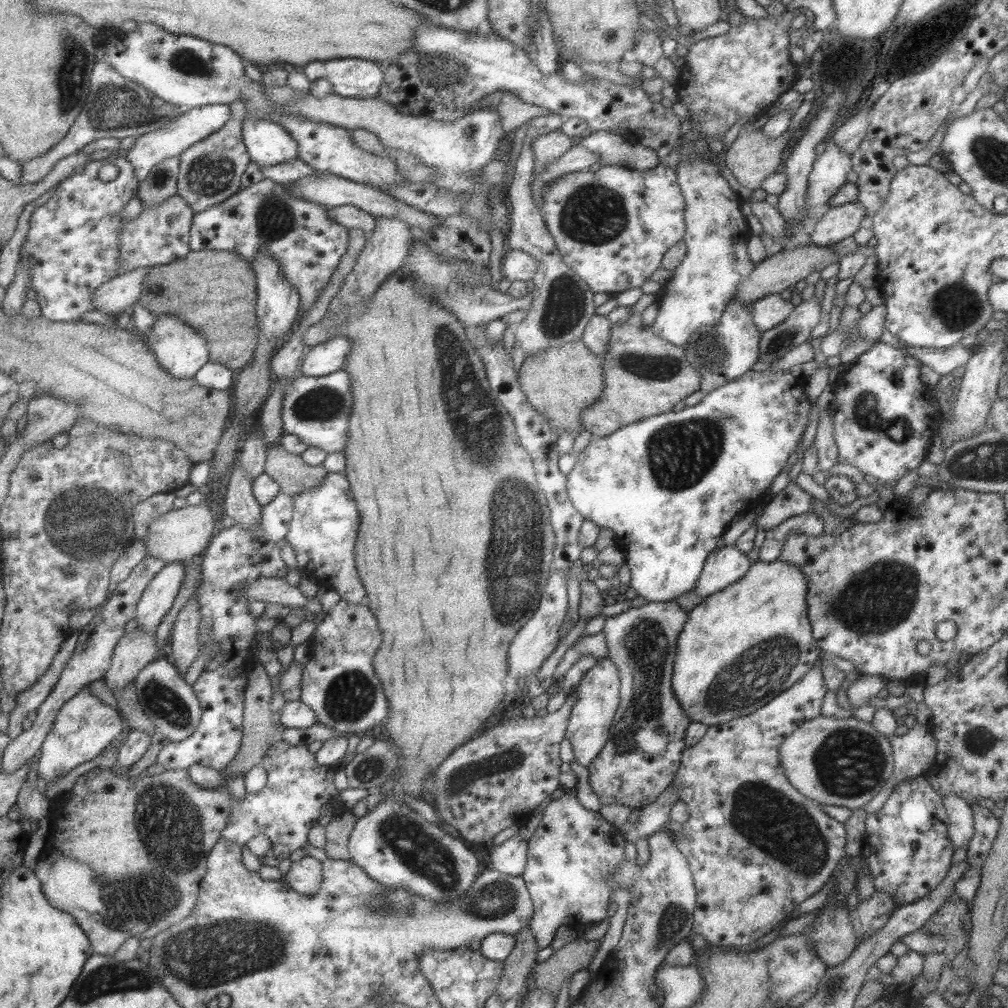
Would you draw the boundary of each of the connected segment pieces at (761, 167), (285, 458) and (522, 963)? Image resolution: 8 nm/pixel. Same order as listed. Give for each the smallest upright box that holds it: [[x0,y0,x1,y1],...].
[[723,130,790,188],[263,443,329,497],[496,922,538,1001]]

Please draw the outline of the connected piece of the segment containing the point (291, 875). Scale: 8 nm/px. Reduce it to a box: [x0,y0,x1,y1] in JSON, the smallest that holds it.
[282,856,323,896]

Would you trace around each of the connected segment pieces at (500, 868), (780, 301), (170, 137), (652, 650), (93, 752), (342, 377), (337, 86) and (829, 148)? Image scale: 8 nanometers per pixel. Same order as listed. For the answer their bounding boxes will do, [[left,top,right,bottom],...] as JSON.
[[490,833,527,876],[751,293,795,332],[125,104,230,182],[586,599,690,809],[37,686,125,784],[281,370,351,453],[303,59,384,100],[805,138,851,210]]

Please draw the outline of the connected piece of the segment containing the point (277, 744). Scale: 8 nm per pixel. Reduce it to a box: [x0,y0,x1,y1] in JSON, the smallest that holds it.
[220,739,342,867]

